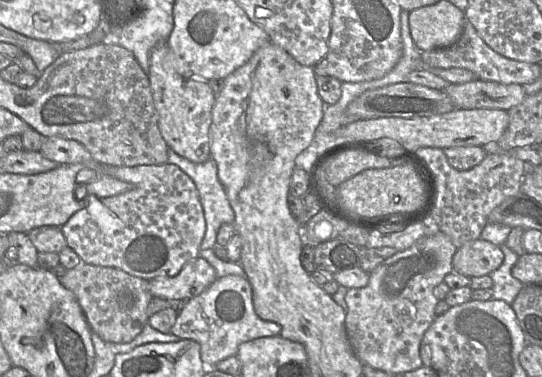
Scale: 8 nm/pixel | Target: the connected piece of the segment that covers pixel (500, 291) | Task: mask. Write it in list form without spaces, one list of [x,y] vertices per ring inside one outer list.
[[[506,243],[499,245],[504,254],[504,261],[498,269],[490,273],[493,281],[492,299],[503,300],[512,304],[524,284],[514,278],[511,271],[519,257]]]

